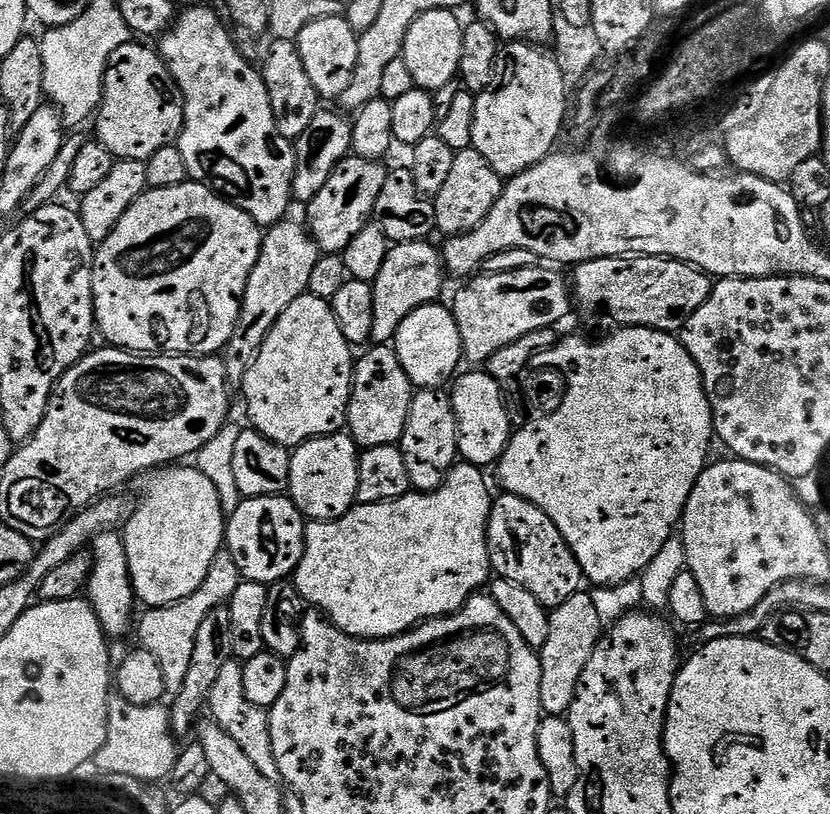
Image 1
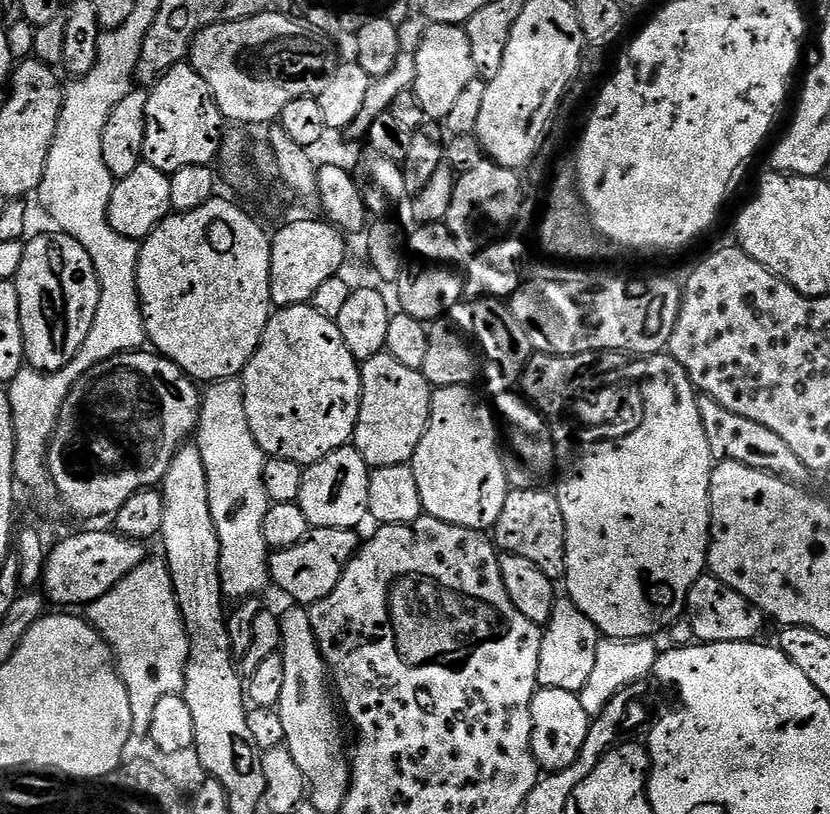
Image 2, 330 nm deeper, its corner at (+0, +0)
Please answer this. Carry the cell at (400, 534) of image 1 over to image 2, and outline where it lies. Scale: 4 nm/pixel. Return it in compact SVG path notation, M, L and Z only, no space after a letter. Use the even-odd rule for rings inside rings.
M312 528L299 544L281 548L269 555L268 570L271 583L277 584L297 605L311 606L317 604L319 600L326 598L326 594L330 594L334 590L334 586L338 586L344 568L355 556L356 549L362 543L361 537L358 538L356 535L357 533L351 528Z

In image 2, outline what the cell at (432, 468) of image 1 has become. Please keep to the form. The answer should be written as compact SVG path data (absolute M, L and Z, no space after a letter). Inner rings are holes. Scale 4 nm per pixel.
M462 384L433 391L426 434L410 465L427 515L475 532L495 529L510 491L506 460L500 457L500 436L502 440L493 405L479 391Z

